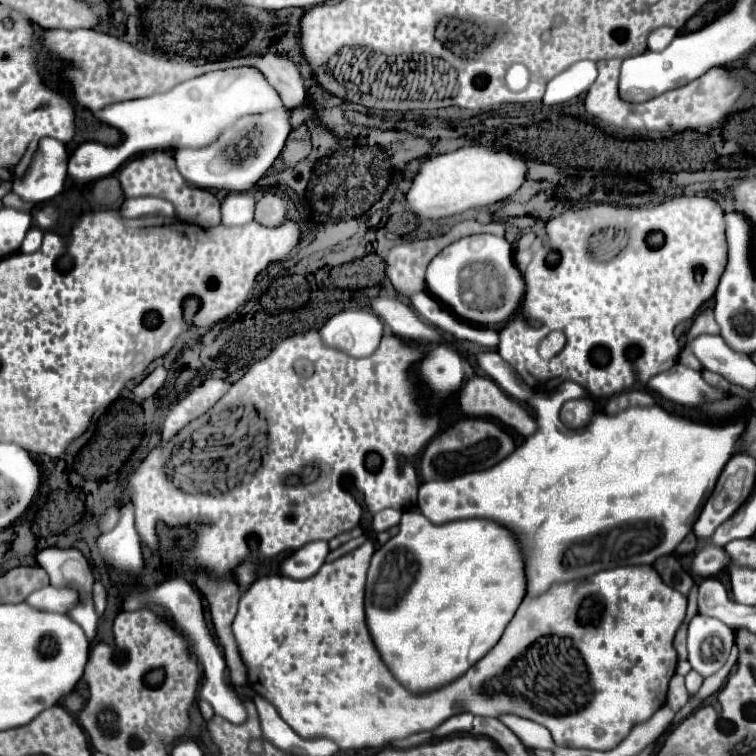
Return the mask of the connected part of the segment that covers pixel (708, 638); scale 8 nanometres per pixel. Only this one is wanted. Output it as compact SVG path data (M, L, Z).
M695 615L689 623L687 637L689 663L693 671L697 671L701 677L717 673L725 665L733 643L735 635L725 623L705 615Z

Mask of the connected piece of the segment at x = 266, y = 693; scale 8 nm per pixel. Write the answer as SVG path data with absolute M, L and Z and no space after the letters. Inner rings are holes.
M365 541L359 549L339 557L333 563L325 563L321 567L321 571L305 581L297 581L291 577L279 577L279 575L269 575L269 577L261 577L257 579L243 595L239 601L239 611L237 617L233 621L233 635L237 639L241 657L245 661L245 665L249 667L249 687L259 693L261 697L265 697L267 701L271 701L281 719L303 739L311 739L311 737L329 737L333 739L339 749L349 751L349 749L367 749L367 747L385 747L389 745L393 739L405 739L413 733L421 733L421 731L433 731L435 727L439 727L445 719L459 715L459 713L471 713L471 715L481 715L481 717L501 717L501 715L517 715L517 717L525 717L531 719L543 727L547 727L553 735L553 741L561 747L575 747L575 749L593 749L593 751L611 751L613 747L617 747L627 735L629 731L637 725L637 723L645 723L647 719L651 719L651 715L663 707L665 697L667 697L667 685L671 681L671 677L675 675L675 665L677 665L677 651L673 647L673 639L675 633L679 629L679 625L685 619L685 609L687 609L687 599L675 591L673 587L665 585L663 579L659 577L659 573L651 567L651 565L627 565L627 567L615 567L615 569L607 569L607 571L599 571L597 575L593 575L593 581L585 579L585 581L569 581L569 583L555 583L553 587L549 587L547 593L539 595L539 597L525 597L525 601L521 603L519 611L515 613L513 621L507 625L501 641L479 661L475 663L465 675L461 675L459 679L455 679L449 685L443 685L439 689L427 691L427 693L411 693L407 691L391 673L391 669L385 665L385 661L381 659L369 629L367 629L367 621L365 621L365 581L367 581L367 569L369 569L369 561L371 555L375 551L375 545L371 541Z

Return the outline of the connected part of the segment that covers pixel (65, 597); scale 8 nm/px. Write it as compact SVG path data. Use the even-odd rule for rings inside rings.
M43 587L39 591L35 591L33 595L27 597L27 603L43 609L43 611L53 611L53 613L69 613L75 605L77 605L79 593L75 589L57 589L57 587Z

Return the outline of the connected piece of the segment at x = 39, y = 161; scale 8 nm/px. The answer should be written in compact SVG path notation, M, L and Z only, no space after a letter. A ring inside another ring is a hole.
M43 139L33 157L31 167L23 177L13 181L13 191L25 203L45 203L59 195L65 189L67 177L67 151L65 145L57 139Z

